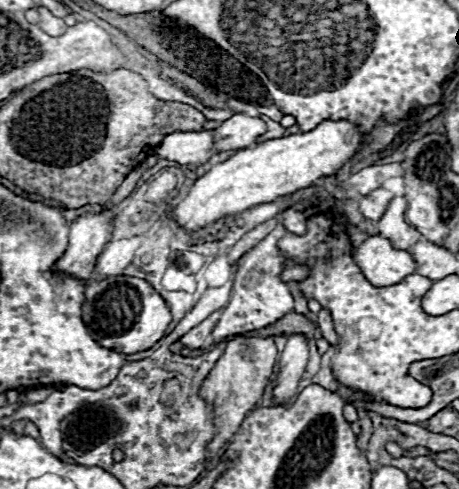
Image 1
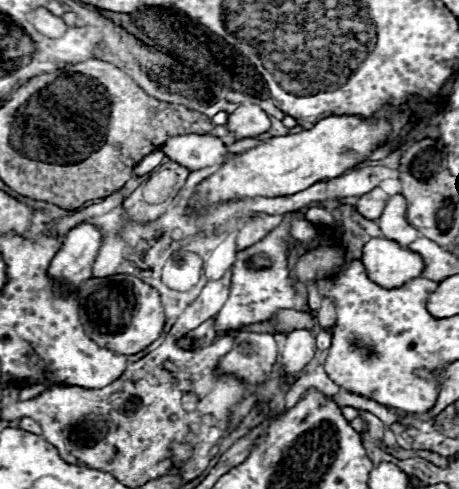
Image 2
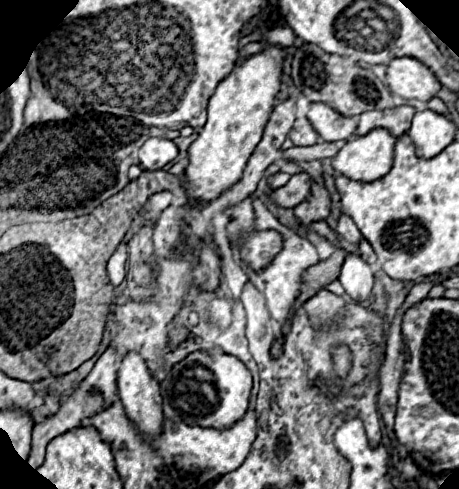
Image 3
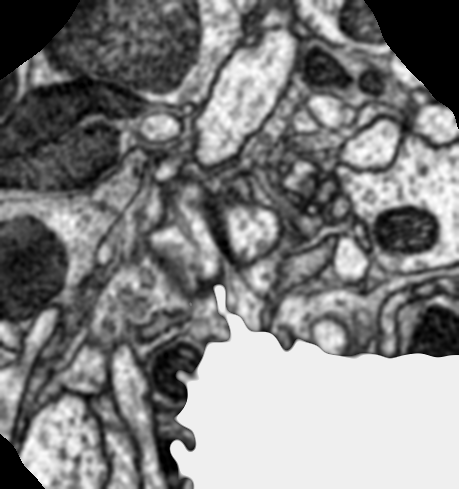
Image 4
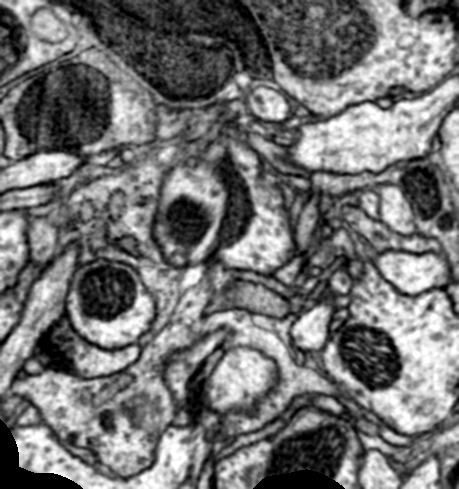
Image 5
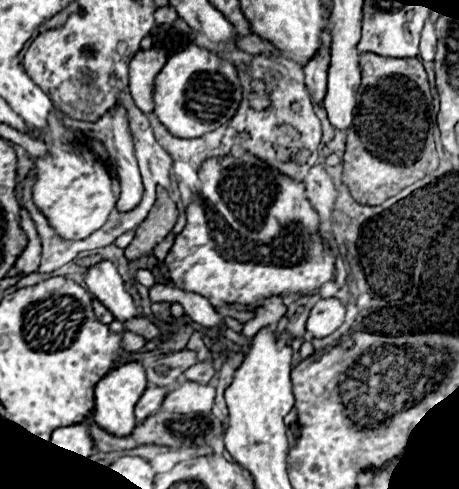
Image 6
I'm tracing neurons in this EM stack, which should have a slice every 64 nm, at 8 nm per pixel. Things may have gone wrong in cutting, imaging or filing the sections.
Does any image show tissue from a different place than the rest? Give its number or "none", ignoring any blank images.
none

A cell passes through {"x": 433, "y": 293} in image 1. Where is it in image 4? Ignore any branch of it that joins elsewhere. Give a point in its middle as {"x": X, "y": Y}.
{"x": 440, "y": 124}

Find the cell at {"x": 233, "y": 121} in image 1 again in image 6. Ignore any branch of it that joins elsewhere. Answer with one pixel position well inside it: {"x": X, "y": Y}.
{"x": 327, "y": 314}

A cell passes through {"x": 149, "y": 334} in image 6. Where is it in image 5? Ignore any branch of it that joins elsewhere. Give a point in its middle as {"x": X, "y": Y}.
{"x": 341, "y": 284}

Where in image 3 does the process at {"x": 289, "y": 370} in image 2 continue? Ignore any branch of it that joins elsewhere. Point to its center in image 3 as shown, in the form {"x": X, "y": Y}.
{"x": 357, "y": 276}

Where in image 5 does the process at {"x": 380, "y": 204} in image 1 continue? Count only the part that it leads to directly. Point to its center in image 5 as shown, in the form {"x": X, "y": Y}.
{"x": 368, "y": 201}

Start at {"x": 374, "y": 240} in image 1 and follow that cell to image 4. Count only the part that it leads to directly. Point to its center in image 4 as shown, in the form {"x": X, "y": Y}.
{"x": 373, "y": 148}

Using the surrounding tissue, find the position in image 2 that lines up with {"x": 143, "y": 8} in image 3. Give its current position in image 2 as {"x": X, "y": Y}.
{"x": 350, "y": 4}

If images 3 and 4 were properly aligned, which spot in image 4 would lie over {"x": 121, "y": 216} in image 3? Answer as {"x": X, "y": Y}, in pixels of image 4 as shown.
{"x": 118, "y": 194}

